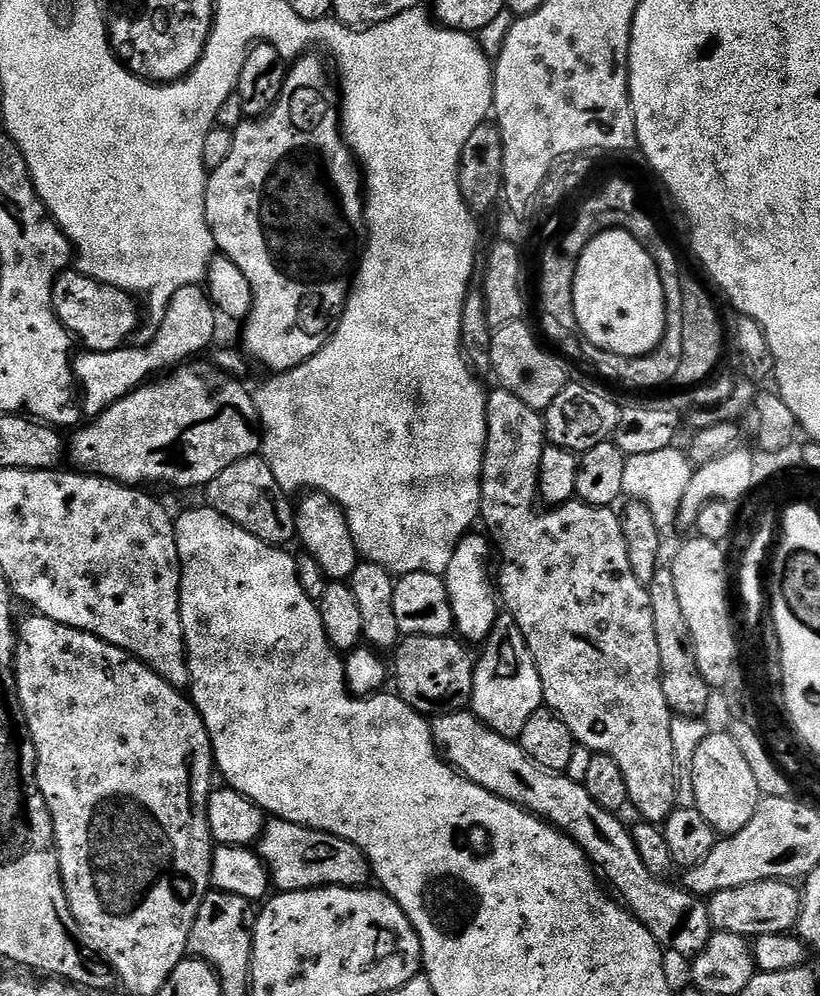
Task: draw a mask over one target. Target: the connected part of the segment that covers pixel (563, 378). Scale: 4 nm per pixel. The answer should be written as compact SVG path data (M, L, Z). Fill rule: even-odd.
M523 319L510 322L492 333L492 372L497 376L499 387L510 390L514 398L522 398L526 406L543 410L562 394L570 382L568 368L552 352L547 352L536 341L536 336L524 325Z

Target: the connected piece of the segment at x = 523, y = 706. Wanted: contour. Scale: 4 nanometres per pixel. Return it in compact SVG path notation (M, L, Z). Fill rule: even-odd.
M507 614L497 615L492 632L483 641L482 648L484 653L475 661L470 711L486 726L490 726L490 730L508 740L516 740L532 715L545 707L538 666L526 646L522 630L518 630L518 622Z

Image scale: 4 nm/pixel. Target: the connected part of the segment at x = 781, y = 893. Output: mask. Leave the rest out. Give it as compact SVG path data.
M763 880L746 886L738 886L734 890L715 892L707 901L708 918L712 921L716 932L729 932L745 938L758 936L779 936L788 934L795 929L796 919L800 917L801 889L795 883L787 880Z

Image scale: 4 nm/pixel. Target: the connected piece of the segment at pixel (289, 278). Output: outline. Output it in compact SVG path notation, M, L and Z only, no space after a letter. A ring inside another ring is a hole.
M305 54L295 61L288 68L288 77L284 79L284 85L282 86L282 94L278 98L278 102L270 109L270 111L259 118L248 118L245 119L243 124L239 124L232 133L234 138L234 147L231 148L230 154L226 158L226 162L222 162L222 166L218 166L218 170L214 170L210 173L208 178L208 185L206 186L206 218L208 219L208 225L212 231L212 237L216 243L217 249L223 255L230 258L230 262L234 262L234 266L238 266L238 270L242 270L242 274L246 274L246 278L250 282L250 290L252 291L252 309L248 315L248 319L243 321L242 328L244 328L244 348L243 351L246 353L247 359L249 361L257 360L260 364L265 364L269 368L269 373L279 374L281 372L289 372L291 368L297 368L302 362L306 362L314 354L318 354L318 350L322 350L322 346L330 339L332 333L340 319L341 314L344 312L344 303L348 300L348 293L352 290L352 282L354 279L354 273L358 267L358 257L361 255L362 249L366 244L366 233L368 230L368 224L364 221L364 178L362 175L362 169L357 161L356 155L348 148L348 143L344 140L344 129L340 126L340 93L338 91L337 85L328 77L329 65L326 63L325 57L323 55L316 56L320 54Z

